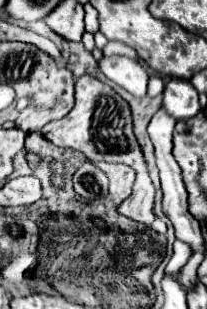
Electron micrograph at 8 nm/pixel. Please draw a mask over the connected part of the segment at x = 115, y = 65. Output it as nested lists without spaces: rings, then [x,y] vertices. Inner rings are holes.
[[[125,55],[103,57],[99,61],[99,69],[103,71],[103,75],[107,79],[117,83],[119,87],[129,91],[131,95],[135,95],[135,97],[147,95],[145,89],[147,89],[149,73],[145,71],[145,67],[137,59],[131,59],[131,57],[125,57]]]

